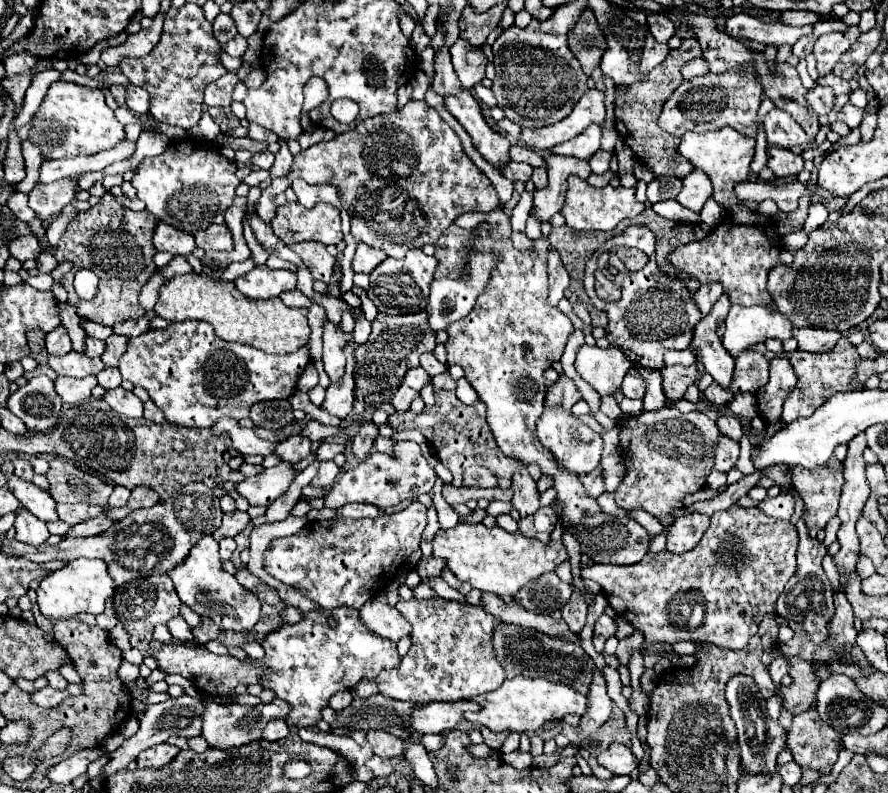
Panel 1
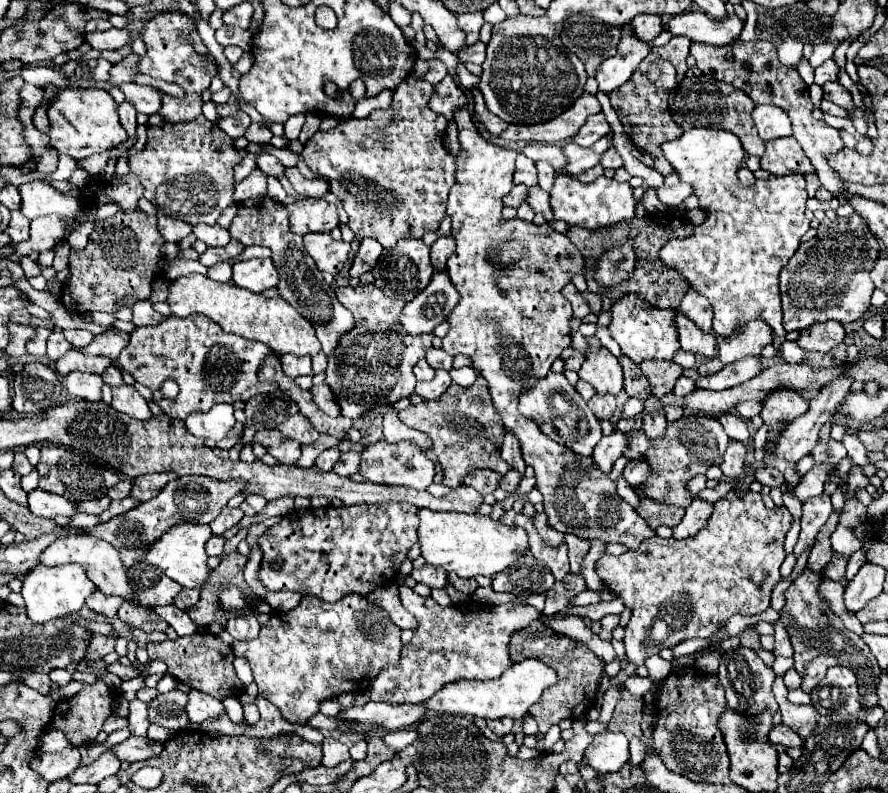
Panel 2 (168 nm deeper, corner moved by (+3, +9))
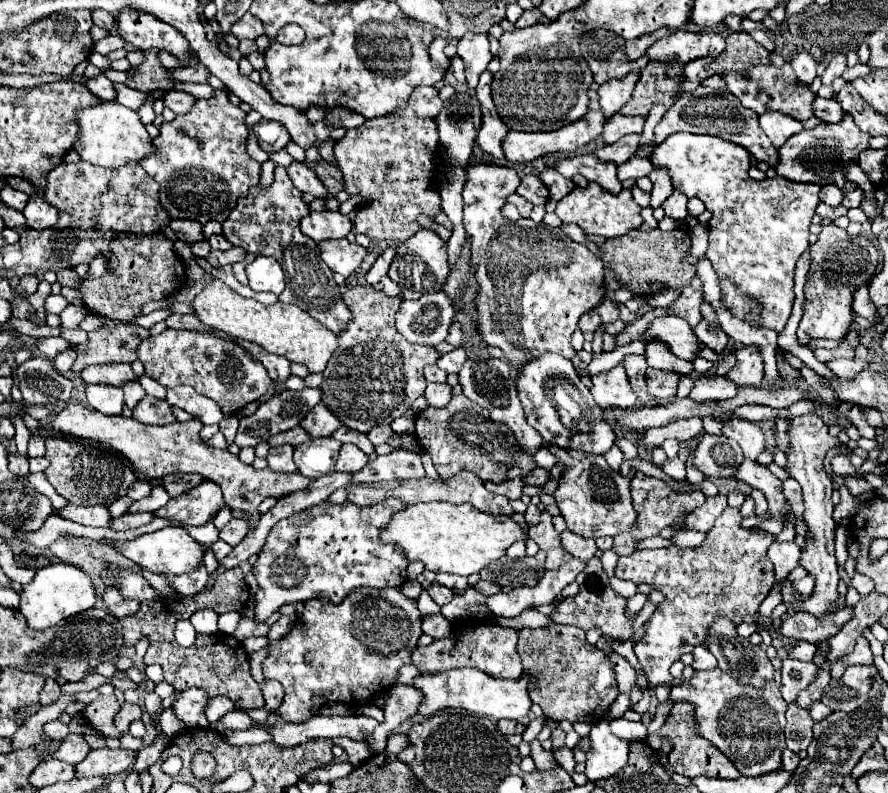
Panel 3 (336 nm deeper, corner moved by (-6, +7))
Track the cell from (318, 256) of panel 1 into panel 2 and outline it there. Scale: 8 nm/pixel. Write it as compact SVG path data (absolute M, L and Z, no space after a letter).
M309 233L303 237L307 253L315 259L319 271L337 275L349 257L351 245L345 241L335 241L329 233Z

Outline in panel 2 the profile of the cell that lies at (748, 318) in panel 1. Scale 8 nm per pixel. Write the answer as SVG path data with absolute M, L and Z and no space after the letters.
M751 321L745 325L743 333L719 341L719 359L723 365L735 363L743 357L759 357L763 347L773 341L773 329L763 321Z

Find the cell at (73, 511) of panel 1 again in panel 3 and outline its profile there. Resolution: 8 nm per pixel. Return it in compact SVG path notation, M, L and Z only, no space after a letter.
M120 497L120 499L116 499L116 501L108 507L108 511L110 511L112 517L120 517L120 515L126 513L126 509L130 507L130 503L132 503L130 497Z

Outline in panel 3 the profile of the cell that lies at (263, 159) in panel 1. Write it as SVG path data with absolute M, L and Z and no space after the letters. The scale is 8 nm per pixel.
M284 167L274 169L274 183L268 189L252 187L252 191L240 199L240 203L230 211L228 221L224 221L224 237L236 245L256 255L274 257L284 269L286 289L280 293L280 301L296 303L304 307L318 323L340 335L348 329L352 311L342 299L342 293L332 277L330 267L320 259L316 241L300 231L300 219L310 213L308 205L300 199L302 193L292 185Z

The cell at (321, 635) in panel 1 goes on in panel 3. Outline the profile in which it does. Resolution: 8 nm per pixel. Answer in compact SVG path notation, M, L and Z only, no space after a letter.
M362 587L352 591L348 599L340 605L328 603L328 599L316 597L306 601L306 609L294 623L290 633L268 643L268 655L262 661L262 671L266 679L276 679L282 683L286 697L278 707L278 715L286 723L304 723L314 717L314 709L326 703L346 703L354 705L358 701L372 701L386 689L390 689L400 673L400 667L410 665L410 653L422 635L420 611L414 599L408 599L400 589L370 589Z

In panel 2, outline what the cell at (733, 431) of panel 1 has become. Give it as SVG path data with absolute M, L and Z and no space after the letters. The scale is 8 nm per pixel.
M725 413L725 415L721 415L719 423L723 425L723 429L729 435L729 439L741 441L741 443L747 443L751 439L745 419L741 419L737 413Z

